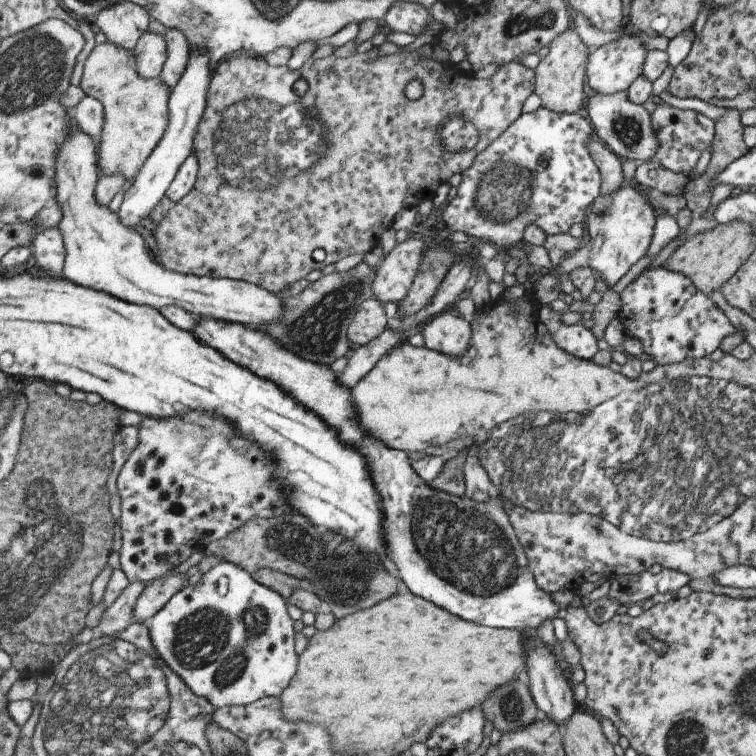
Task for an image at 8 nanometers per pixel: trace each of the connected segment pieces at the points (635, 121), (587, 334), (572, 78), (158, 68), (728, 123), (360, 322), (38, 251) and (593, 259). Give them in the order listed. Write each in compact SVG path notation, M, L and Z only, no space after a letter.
M617 92L611 96L593 94L585 106L585 118L595 128L597 140L601 140L621 160L629 158L635 162L649 162L655 158L657 140L651 130L651 118L643 106L637 106L627 98L627 92Z
M543 306L543 318L547 330L551 332L551 338L561 350L583 360L593 358L593 354L597 352L597 342L595 342L595 334L589 328L585 328L581 322L575 326L561 324L559 314L549 310L549 306Z
M573 30L557 36L543 52L541 64L537 70L537 94L541 98L541 106L557 112L557 114L577 114L583 102L583 80L587 70L587 46L579 40Z
M143 34L133 52L137 56L139 74L143 74L143 78L159 78L159 74L163 74L167 60L167 42L161 34Z
M729 110L719 122L715 122L715 136L711 142L711 160L707 164L707 170L685 186L683 198L687 200L687 208L691 210L693 218L703 216L709 210L713 196L713 178L719 176L731 162L749 152L747 144L743 142L743 124L739 114L739 110Z
M373 298L361 306L357 318L349 328L349 338L353 344L367 346L369 342L375 342L387 328L389 328L389 322L387 322L385 306L383 302Z
M59 228L55 230L39 230L35 242L29 246L35 254L37 268L49 272L49 276L63 278L67 264L67 242Z
M621 182L617 190L607 196L599 196L587 214L587 234L589 240L571 256L573 266L589 266L595 268L599 276L613 288L615 282L639 260L647 254L647 246L653 236L655 226L655 210L647 200L647 192L639 192L639 186L633 182Z

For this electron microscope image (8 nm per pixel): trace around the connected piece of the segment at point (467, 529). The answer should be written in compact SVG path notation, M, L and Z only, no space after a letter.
M197 318L197 326L193 334L207 346L219 350L223 356L227 356L231 362L239 366L247 366L247 370L255 370L263 380L279 382L287 394L295 396L303 406L317 412L331 428L339 432L339 438L345 442L351 442L355 450L359 450L363 456L367 456L371 464L371 472L375 478L375 484L379 488L383 510L387 510L387 554L399 568L399 576L405 580L405 586L411 590L411 594L419 594L421 598L427 598L429 602L435 602L437 606L443 606L445 610L451 610L451 614L459 614L461 618L473 620L481 626L489 628L503 628L503 630L537 630L541 628L543 620L553 618L557 612L557 604L549 598L549 594L539 586L535 580L535 572L529 566L527 550L523 548L519 534L515 532L515 526L511 524L509 512L505 508L505 500L489 500L485 504L471 500L469 496L459 498L447 492L441 492L437 488L431 488L429 482L425 482L415 466L411 466L411 458L407 450L395 450L387 442L381 442L379 438L373 438L361 424L361 418L357 416L353 390L339 382L339 374L335 374L329 364L321 364L315 360L307 360L301 354L295 354L291 348L283 346L275 336L269 332L263 332L259 328L251 328L245 324L233 324L223 322L217 318Z

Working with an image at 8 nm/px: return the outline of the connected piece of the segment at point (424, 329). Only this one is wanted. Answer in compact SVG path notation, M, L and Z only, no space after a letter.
M445 310L443 314L435 316L431 322L423 324L419 332L423 336L425 348L459 358L471 346L473 324L467 322L463 316L455 316Z

